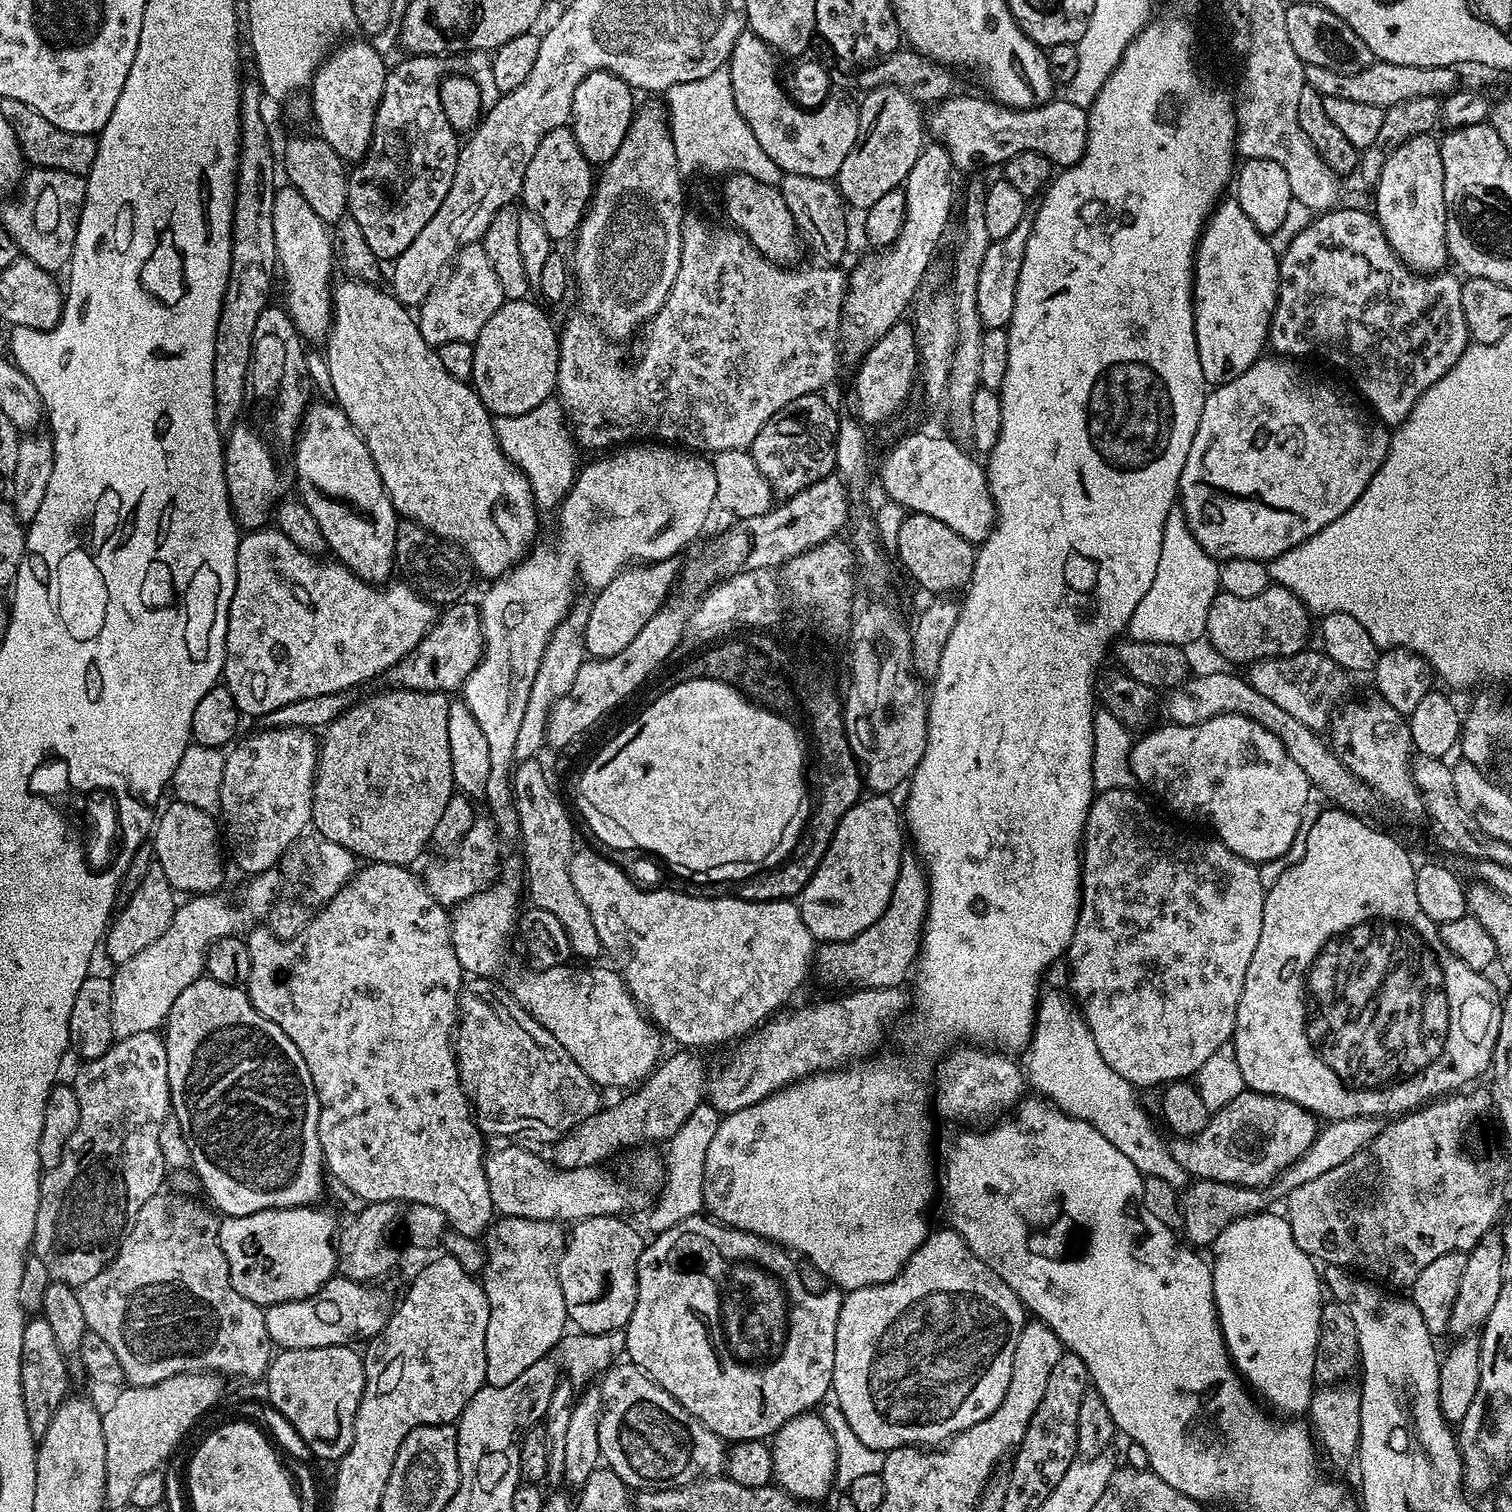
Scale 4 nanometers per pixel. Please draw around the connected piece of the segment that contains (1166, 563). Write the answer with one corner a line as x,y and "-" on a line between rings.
1172,511
1164,523
1162,554
1158,558
1158,574
1154,574
1154,583
1150,585
1150,590
1146,590
1142,602
1138,602
1138,610
1134,610
1128,623
1127,635
1131,639
1142,642
1166,642
1181,646
1189,646
1188,644
1194,643
1199,636
1201,639
1202,624
1198,616
1196,620
1196,604
1207,606
1212,603
1214,589
1211,588
1211,584
1214,584
1214,561
1212,557
1206,554
1206,550
1202,550
1202,546
1198,546
1194,534
1188,528
1183,511

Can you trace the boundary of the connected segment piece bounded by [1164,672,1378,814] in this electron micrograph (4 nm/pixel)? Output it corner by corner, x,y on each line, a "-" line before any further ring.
1208,672
1205,676
1193,675
1183,680
1175,688
1167,689
1164,700
1164,712
1167,719
1174,724
1201,724
1222,714
1238,714
1248,720
1256,720
1266,726
1284,743
1284,749
1298,766
1302,766
1302,774
1306,774
1309,785
1316,788
1337,808
1353,814
1365,814
1378,804
1378,797
1366,782
1351,772
1343,764
1327,743
1319,740
1317,733
1310,726
1302,726
1294,714
1286,714
1282,706
1274,706
1266,694
1258,694
1254,686
1248,683
1243,675
1235,676
1232,672

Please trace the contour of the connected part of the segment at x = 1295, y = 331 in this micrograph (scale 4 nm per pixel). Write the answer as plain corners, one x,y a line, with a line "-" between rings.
1337,207
1335,210
1325,211
1317,215
1312,223
1292,242
1289,249
1279,257
1280,261
1280,293
1276,299
1276,309
1272,315
1272,326
1268,330
1270,348
1273,353
1284,358
1304,358
1300,356
1312,356
1317,352
1325,356
1336,368
1345,368
1352,375
1354,383
1360,387
1359,395
1366,401
1367,407
1378,417
1381,424
1385,426
1399,426
1404,423
1405,418
1414,410
1418,398
1434,382
1438,382
1451,370
1458,358
1468,349
1470,337
1466,326
1466,314
1462,314
1462,280
1459,275
1451,276
1448,270
1441,270
1435,274
1421,274
1413,272
1400,261
1400,255
1390,246
1382,226
1376,221
1371,211
1363,212
1360,208

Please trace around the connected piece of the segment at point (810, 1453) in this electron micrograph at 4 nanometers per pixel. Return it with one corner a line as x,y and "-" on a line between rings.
820,1414
796,1416
786,1422
771,1437
770,1447
774,1458
772,1474
775,1483
791,1496
799,1500
820,1502
828,1491
833,1490
836,1483
835,1440

